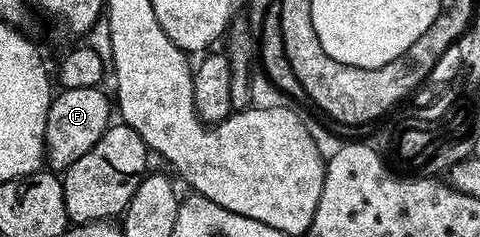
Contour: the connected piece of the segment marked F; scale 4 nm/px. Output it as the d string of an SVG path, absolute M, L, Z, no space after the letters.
M95 86L62 89L54 97L47 112L45 133L45 162L50 171L64 172L68 166L75 164L75 160L79 160L79 156L83 156L83 152L91 152L91 148L95 148L95 140L99 140L99 136L103 136L103 132L110 126L111 98L103 91Z

